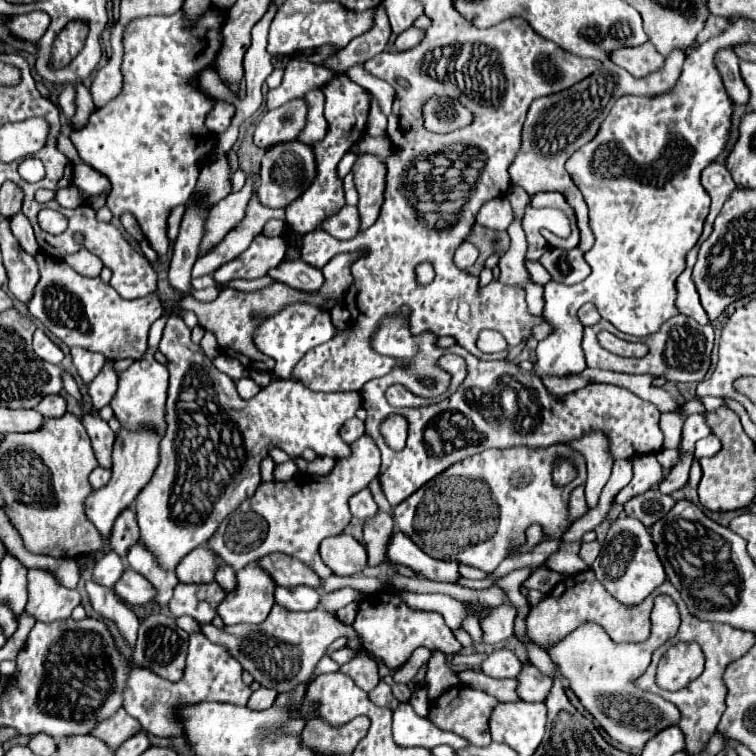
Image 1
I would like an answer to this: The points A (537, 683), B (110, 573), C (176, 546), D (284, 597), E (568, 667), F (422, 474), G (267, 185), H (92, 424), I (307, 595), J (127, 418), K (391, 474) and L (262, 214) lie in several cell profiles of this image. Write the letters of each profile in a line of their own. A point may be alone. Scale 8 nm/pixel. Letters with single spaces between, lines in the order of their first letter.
A
B
C
D I
E
F K
G
H
J
L

